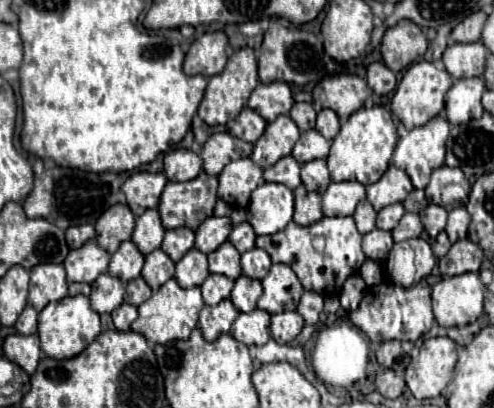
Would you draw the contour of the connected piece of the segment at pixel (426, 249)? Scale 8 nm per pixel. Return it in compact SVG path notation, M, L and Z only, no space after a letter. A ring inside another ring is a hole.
M424 238L406 240L406 246L410 246L416 252L416 282L420 282L424 276L432 272L436 264L436 256L432 254L432 248Z

